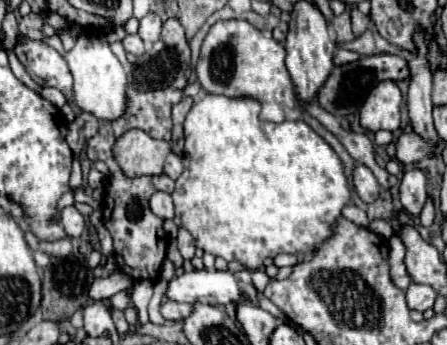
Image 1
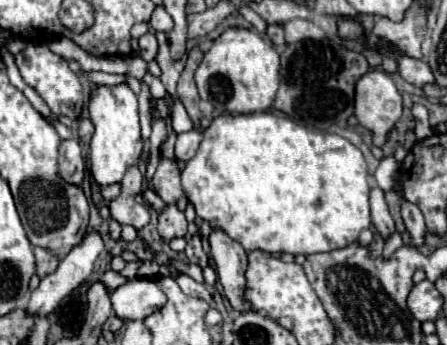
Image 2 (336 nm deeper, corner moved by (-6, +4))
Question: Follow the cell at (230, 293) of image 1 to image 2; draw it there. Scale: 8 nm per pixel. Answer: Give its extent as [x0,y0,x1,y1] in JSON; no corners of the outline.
[112,280,164,320]

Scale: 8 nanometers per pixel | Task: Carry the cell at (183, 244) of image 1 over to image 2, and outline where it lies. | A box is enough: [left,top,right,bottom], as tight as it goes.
[158,204,186,242]

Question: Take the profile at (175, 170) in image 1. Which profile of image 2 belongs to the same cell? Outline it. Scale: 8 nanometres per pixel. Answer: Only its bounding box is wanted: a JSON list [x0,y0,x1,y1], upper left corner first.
[176,130,202,162]

